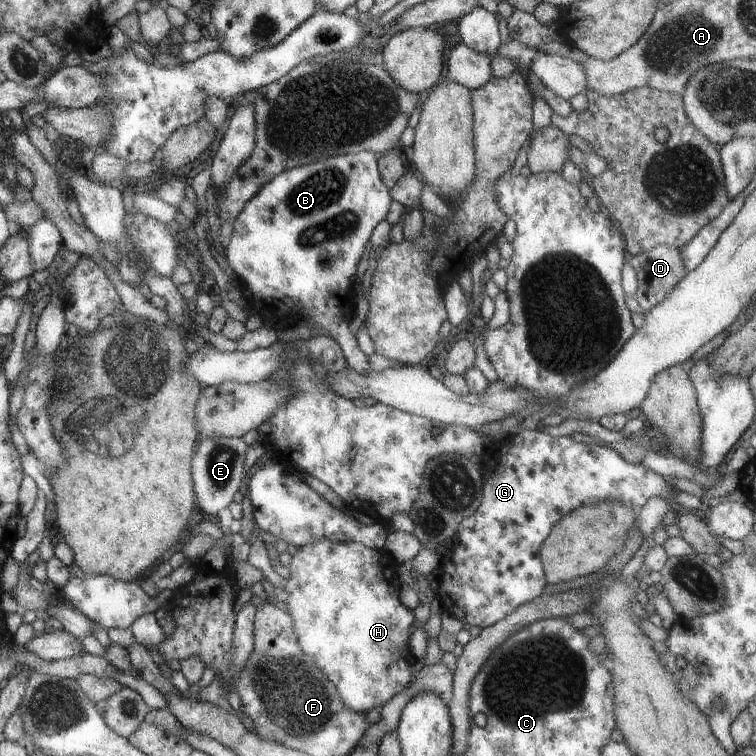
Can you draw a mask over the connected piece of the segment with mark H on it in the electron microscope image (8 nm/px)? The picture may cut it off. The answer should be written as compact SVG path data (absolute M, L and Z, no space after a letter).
M321 539L316 543L305 543L291 551L291 559L288 564L290 574L283 579L282 590L287 593L287 611L292 618L296 641L303 649L305 655L312 658L320 671L328 678L329 682L335 685L340 701L349 709L355 712L366 713L370 708L380 707L388 698L403 690L404 686L410 681L416 670L416 662L412 659L408 649L409 625L414 620L413 612L398 599L397 593L400 587L400 580L396 571L399 563L385 550L367 548L365 545L356 542L331 542Z

